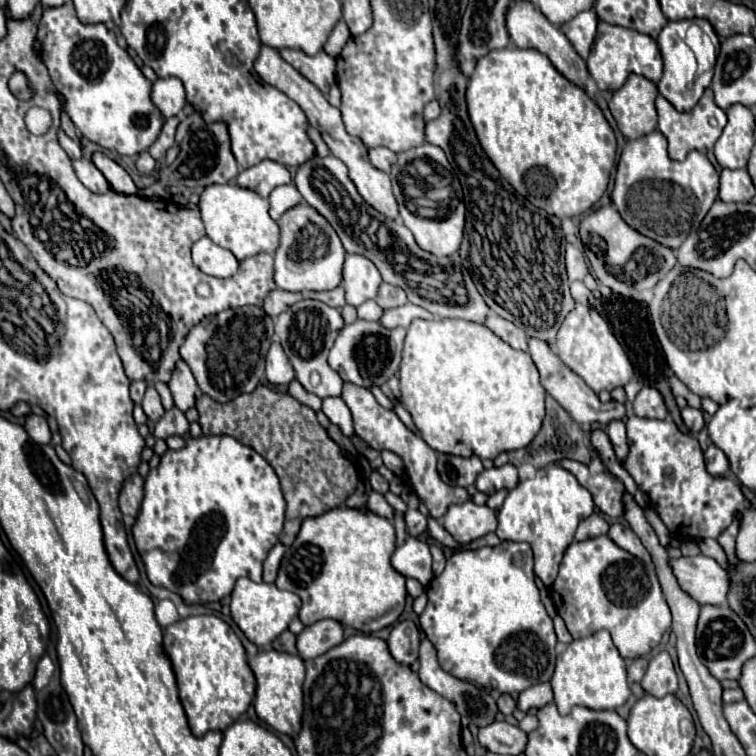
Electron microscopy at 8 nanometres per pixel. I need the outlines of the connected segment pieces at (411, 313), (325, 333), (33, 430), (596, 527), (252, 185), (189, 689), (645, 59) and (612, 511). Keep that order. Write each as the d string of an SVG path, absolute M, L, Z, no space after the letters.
M406 303L402 307L388 309L380 321L388 329L394 329L394 327L408 327L410 321L414 321L414 319L432 319L432 313L422 309L422 307L418 307L418 305Z
M302 299L302 301L290 305L276 319L276 335L282 343L284 353L288 355L290 363L294 365L296 379L302 383L302 387L308 393L312 393L320 399L342 395L344 381L338 377L338 373L334 373L334 369L330 369L330 365L326 361L328 351L332 349L334 339L336 339L338 331L342 329L342 325L344 325L344 319L338 309L334 309L322 301L312 301L312 299Z
M30 415L24 423L24 429L26 433L36 441L36 443L50 443L52 435L50 435L50 429L48 429L48 423L44 417L38 417L38 415Z
M592 515L588 517L586 521L582 521L578 525L578 531L576 531L576 541L584 541L584 539L590 539L590 537L600 537L600 535L606 535L610 529L610 525L606 523L604 517L600 515Z
M262 161L250 169L244 169L236 183L244 189L252 189L256 191L260 197L268 199L270 191L278 185L286 185L292 183L292 177L288 173L288 169L276 161Z
M192 615L186 619L180 619L164 629L164 641L162 641L164 653L168 655L176 685L178 685L178 697L186 711L188 725L196 737L202 737L206 731L224 731L228 725L232 725L246 709L250 707L256 691L256 679L252 669L246 661L246 651L236 637L236 633L216 615Z
M600 21L598 33L588 57L588 71L596 81L598 89L604 89L604 91L618 91L630 73L644 75L652 83L658 83L658 79L662 77L662 57L658 53L658 43L650 35Z
M562 459L558 465L570 471L572 475L576 475L578 483L592 493L594 503L602 513L610 517L622 517L622 487L624 485L616 477L614 479L606 477L606 473L592 475L588 471L588 465L574 459Z

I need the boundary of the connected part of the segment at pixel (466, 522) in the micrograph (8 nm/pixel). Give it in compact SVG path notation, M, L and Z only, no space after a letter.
M466 501L462 505L452 505L446 515L442 517L444 529L460 543L466 545L470 541L476 541L484 537L486 533L496 531L496 515L486 505L476 505L472 501Z

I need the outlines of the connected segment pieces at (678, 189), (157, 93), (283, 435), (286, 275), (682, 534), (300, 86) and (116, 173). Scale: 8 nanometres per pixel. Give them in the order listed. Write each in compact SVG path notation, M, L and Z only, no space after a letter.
M656 129L646 137L628 141L622 149L614 189L610 193L622 219L638 233L676 251L710 211L718 195L718 173L708 157L690 151L684 161L674 161L666 153L666 139Z
M176 77L158 79L152 85L152 101L166 119L180 115L186 107L186 91L182 81Z
M258 385L254 393L236 397L226 405L202 395L196 401L196 409L200 413L198 423L204 435L230 435L242 445L252 447L274 467L286 499L286 523L280 533L280 543L284 547L294 543L306 517L318 517L340 507L356 491L356 465L344 457L338 443L328 437L326 429L316 421L316 413L288 393L278 393L266 385Z
M308 203L288 209L280 219L280 247L274 253L274 281L286 291L330 291L342 283L346 251L332 225Z
M628 413L626 431L630 453L624 469L628 469L638 487L648 495L652 509L674 537L694 541L704 537L716 539L732 523L736 511L742 513L750 507L734 477L712 477L706 471L698 439L684 435L672 419L658 421Z
M264 45L260 49L260 55L258 59L254 61L254 69L256 73L270 85L274 85L276 89L280 89L282 93L286 93L292 101L296 101L302 111L306 113L308 121L312 127L316 127L320 133L322 133L322 139L326 141L330 153L334 157L338 157L346 167L348 167L348 173L350 173L350 179L354 181L358 193L364 197L364 201L368 205L372 205L374 209L378 209L378 213L382 213L384 217L388 219L394 219L398 217L398 203L394 199L394 193L392 193L392 183L390 183L390 175L388 173L382 173L380 169L376 169L370 161L368 161L368 147L362 143L362 139L358 137L352 137L346 133L344 129L344 123L342 123L342 117L340 117L340 109L332 107L326 97L314 89L314 85L310 85L310 81L306 81L304 77L298 77L298 73L294 73L294 67L292 65L286 65L286 61L282 61L282 57L278 57L278 49L274 47L268 47Z
M96 153L92 157L92 161L102 171L102 175L108 179L108 183L110 183L110 187L114 191L126 193L126 195L136 195L138 193L138 189L136 189L134 181L130 179L130 175L118 163L114 163L112 159L108 159L104 153Z

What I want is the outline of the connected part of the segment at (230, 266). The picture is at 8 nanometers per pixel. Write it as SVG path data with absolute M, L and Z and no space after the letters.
M202 237L194 243L192 261L200 271L214 277L232 277L238 271L236 257L228 249L212 243L208 237Z

